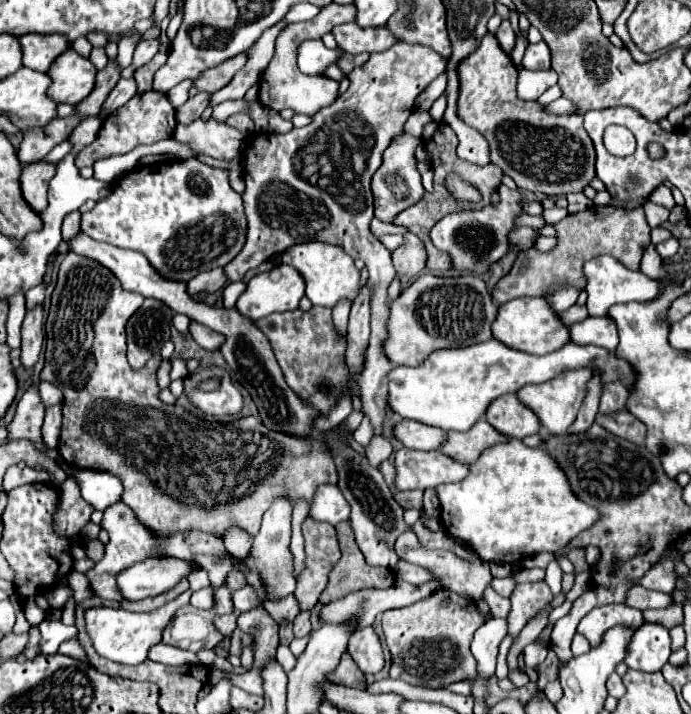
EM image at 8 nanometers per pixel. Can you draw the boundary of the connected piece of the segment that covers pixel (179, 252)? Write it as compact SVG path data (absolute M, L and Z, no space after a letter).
M197 158L165 162L165 168L155 168L155 164L151 164L127 172L121 180L117 180L113 194L97 202L97 206L91 212L85 212L81 218L81 232L97 242L115 244L145 254L149 264L163 278L175 282L189 282L201 272L223 268L241 252L241 246L245 244L245 230L247 220L243 200L229 186L227 170L209 168Z

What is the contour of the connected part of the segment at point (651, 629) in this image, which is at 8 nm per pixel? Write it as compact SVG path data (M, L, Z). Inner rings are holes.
M645 622L633 632L633 638L625 654L625 664L633 670L657 672L667 664L671 656L669 644L671 644L671 638L665 626Z

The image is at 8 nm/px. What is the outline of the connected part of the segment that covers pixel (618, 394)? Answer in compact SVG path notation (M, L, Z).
M619 382L605 384L601 394L599 414L615 414L619 410L625 410L627 398L629 398L629 390L625 390L625 386L621 386Z

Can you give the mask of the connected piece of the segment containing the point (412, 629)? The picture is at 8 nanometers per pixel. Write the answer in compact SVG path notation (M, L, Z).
M439 588L429 598L397 610L383 612L383 634L391 652L389 678L401 678L413 686L445 688L453 682L475 678L475 658L469 650L473 632L485 622L475 602Z

